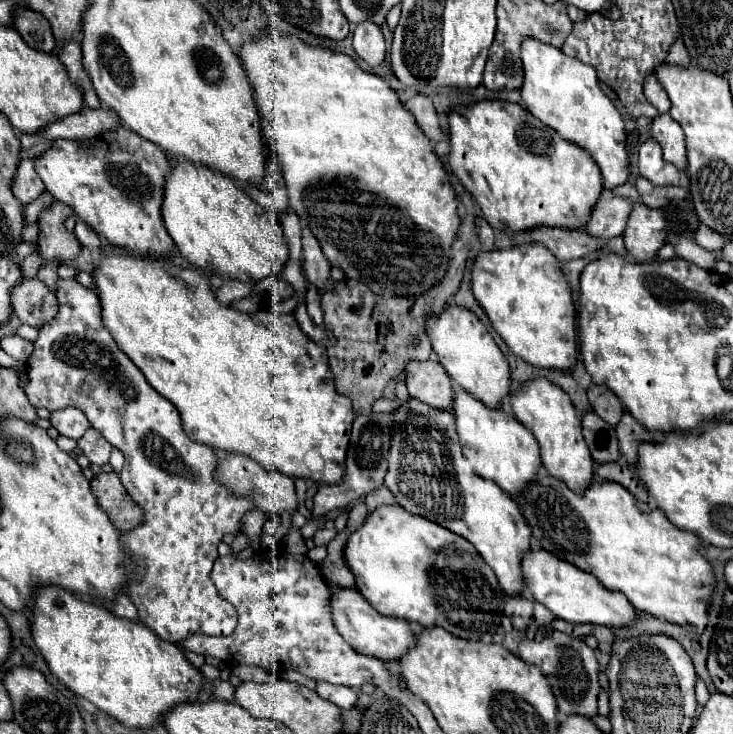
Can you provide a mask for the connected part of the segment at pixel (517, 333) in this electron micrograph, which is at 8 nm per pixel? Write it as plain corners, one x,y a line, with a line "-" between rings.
541,244
481,252
473,264
471,288
493,328
525,362
541,368
571,370
579,358
577,310
559,260

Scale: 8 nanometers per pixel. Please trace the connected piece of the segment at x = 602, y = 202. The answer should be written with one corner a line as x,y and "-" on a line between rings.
605,190
587,222
587,232
603,240
621,236
625,232
631,210
633,210
633,202
629,198
615,196

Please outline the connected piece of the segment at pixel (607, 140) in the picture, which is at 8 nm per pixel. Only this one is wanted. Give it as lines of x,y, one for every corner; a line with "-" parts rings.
527,38
521,46
525,82
521,98
527,110
553,128
567,142
581,146
601,168
605,188
617,188
629,180
631,162
625,148
625,124
615,104
599,88
597,74
591,66
565,56
559,48

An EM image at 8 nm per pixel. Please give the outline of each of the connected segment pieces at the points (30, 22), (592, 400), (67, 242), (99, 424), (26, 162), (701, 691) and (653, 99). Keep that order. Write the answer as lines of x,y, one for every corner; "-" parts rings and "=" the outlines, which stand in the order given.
19,10
15,16
15,30
23,36
23,40
41,52
51,54
55,50
55,38
51,26
47,26
45,16
35,10
=
595,384
589,386
589,404
593,412
605,422
609,422
611,426
617,426
617,422
621,420
623,406
615,398
615,394
609,392
605,386
595,386
=
53,202
39,216
39,256
63,264
81,254
81,242
63,226
63,220
71,216
73,210
61,202
=
61,280
61,282
59,282
59,288
57,288
57,300
59,300
59,312
57,312
57,316
55,316
51,322
47,322
47,324
43,324
43,326
39,328
39,338
35,340
35,352
33,352
31,358
27,360
27,386
25,386
25,394
27,394
29,402
31,402
35,408
47,408
47,410
53,412
53,410
61,410
61,408
67,408
67,406
75,406
75,408
83,410
85,416
89,418
91,426
97,428
105,438
107,438
107,430
123,430
123,438
107,438
107,440
109,440
111,446
119,448
119,450
125,454
125,464
123,464
123,470
121,470
119,478
121,478
123,486
127,488
129,496
135,500
135,504
139,504
139,506
143,508
143,514
145,514
145,522
143,522
141,526
137,526
137,528
133,528
133,530
121,534
121,540
123,540
125,548
129,550
129,554
131,554
133,558
139,558
139,564
145,564
145,576
143,576
143,580
141,580
141,582
133,582
133,584
129,584
129,588
127,588
129,598
133,600
133,604
135,604
137,610
139,610
141,622
143,622
145,626
149,626
159,638
163,638
165,642
173,642
173,644
177,644
179,640
187,638
189,634
211,634
211,636
225,636
225,634
231,634
231,632
235,630
235,624
237,624
237,612
235,612
235,608
233,608
227,600
223,600
223,598
217,594
217,588
215,588
215,584
211,582
211,566
213,566
215,558
219,556
217,546
221,542
221,538
223,538
225,534
239,534
239,532
241,532
243,516
245,516
247,512
255,510
253,500
251,500
249,496
243,496
243,498
241,498
241,496
233,494
227,486
223,486
223,484
213,476
213,472
215,472
215,468
217,468
217,460
219,460
217,454
215,454
211,448
207,448
207,446
203,446
203,444
197,444
197,442
193,442
193,440
189,440
189,438
185,436
185,432
183,432
183,428
181,428
181,418
179,418
177,408
175,408
173,404
169,404
167,398
163,398
159,392
155,392
155,390
149,386
149,382
145,380
143,372
141,372
141,370
133,364
133,360
115,344
113,336
111,336
109,330
103,326
103,320
101,320
101,304
99,304
97,292
95,292
95,290
89,290
89,288
85,288
85,286
81,286
77,280
=
35,156
33,158
23,158
19,168
17,168
17,178
13,182
13,194
23,204
29,204
31,200
35,200
45,190
39,174
35,172
35,164
33,162
35,162
=
697,677
695,684
696,701
700,707
703,707
710,697
710,693
703,680
=
651,70
649,78
645,78
645,96
659,112
667,112
671,108
667,92
663,90
661,82
655,78
655,70

